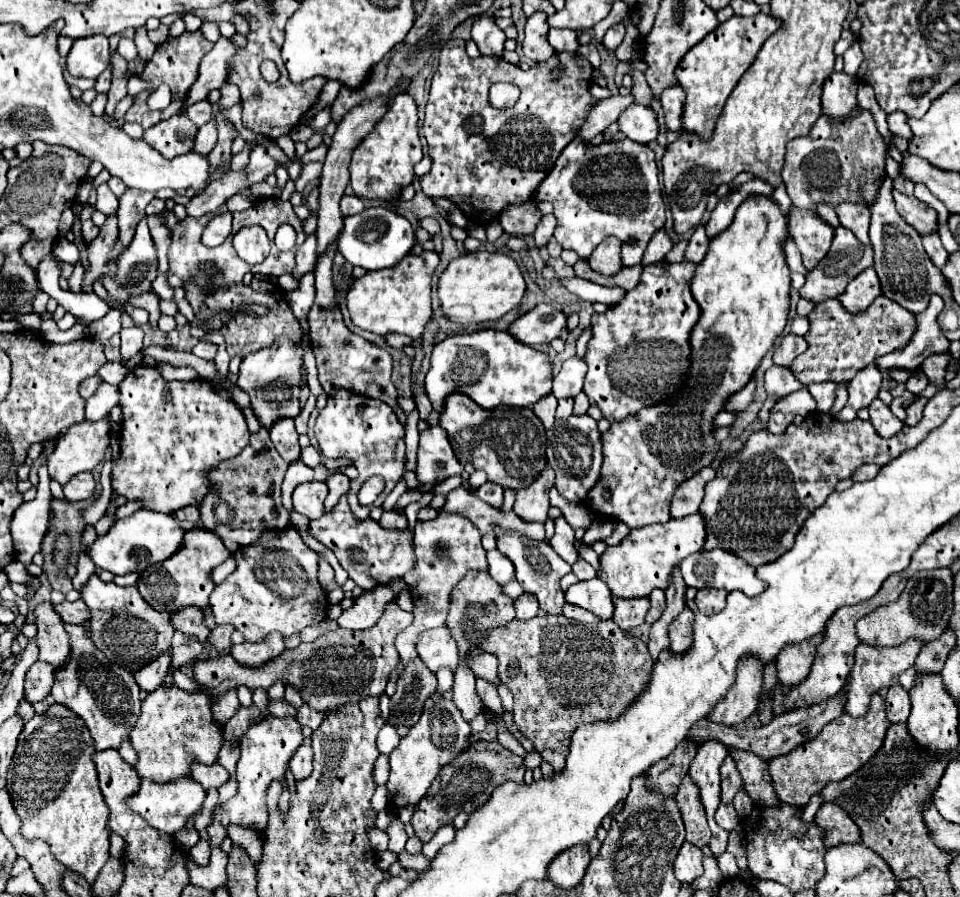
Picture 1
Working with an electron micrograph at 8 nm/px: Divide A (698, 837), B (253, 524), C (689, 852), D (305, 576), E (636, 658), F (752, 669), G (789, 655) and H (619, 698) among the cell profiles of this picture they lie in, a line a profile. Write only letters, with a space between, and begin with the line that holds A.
A
B
C
D
E H
F
G

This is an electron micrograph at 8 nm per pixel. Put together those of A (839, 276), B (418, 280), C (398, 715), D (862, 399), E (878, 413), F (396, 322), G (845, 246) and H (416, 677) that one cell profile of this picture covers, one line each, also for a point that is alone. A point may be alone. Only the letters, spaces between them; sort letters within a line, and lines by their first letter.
A G
B F
C H
D
E

